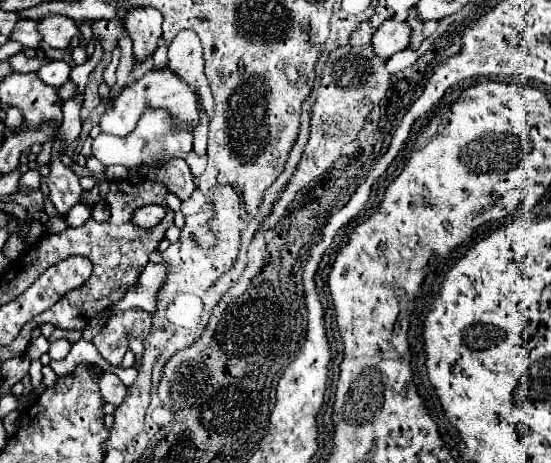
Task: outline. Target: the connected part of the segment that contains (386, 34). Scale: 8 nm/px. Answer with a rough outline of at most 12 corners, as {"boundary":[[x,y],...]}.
{"boundary":[[386,20],[372,36],[382,58],[410,44],[412,28],[404,20]]}

